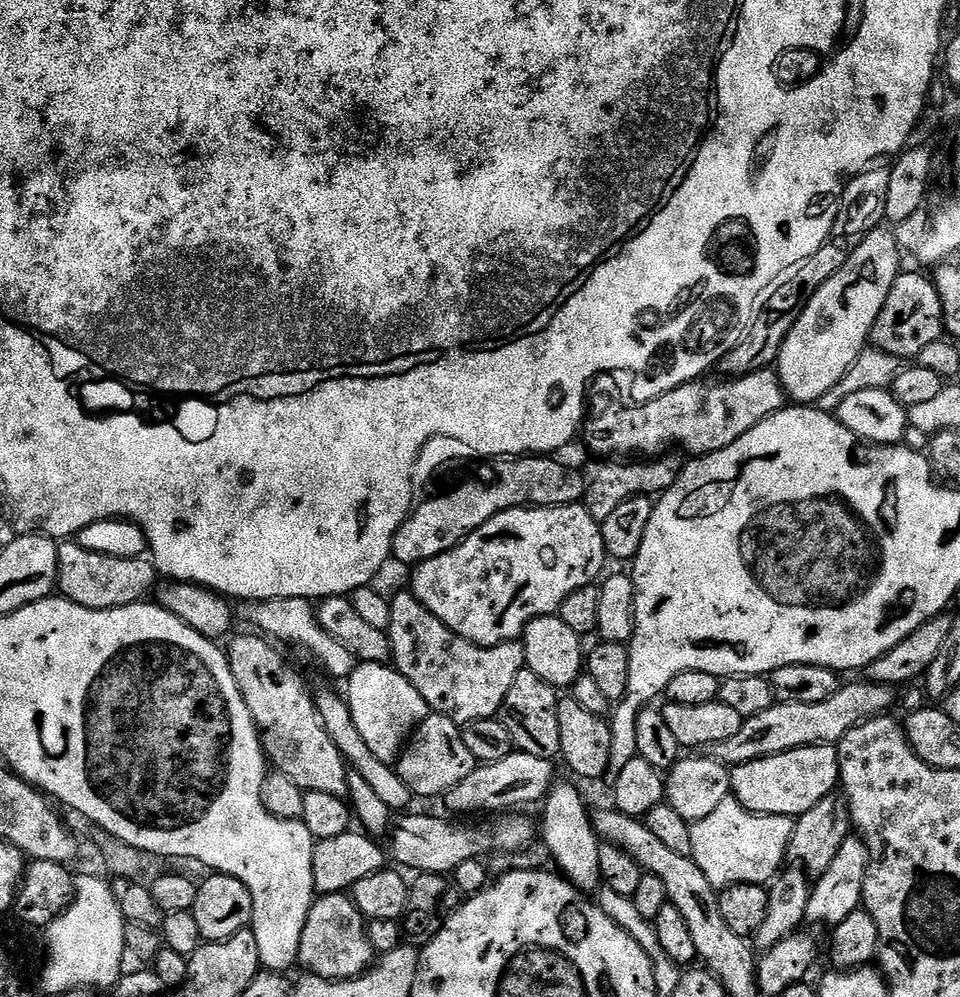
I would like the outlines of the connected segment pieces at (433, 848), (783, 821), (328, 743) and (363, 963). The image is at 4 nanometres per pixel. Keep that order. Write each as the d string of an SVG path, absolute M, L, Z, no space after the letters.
M409 811L407 814L400 814L395 817L394 820L394 827L391 829L390 832L390 841L392 840L392 852L390 848L390 856L397 860L400 864L405 864L408 868L417 868L415 871L417 873L423 874L425 872L429 872L430 874L434 874L435 876L444 876L445 874L452 874L455 873L455 870L458 866L462 864L462 862L470 862L471 860L483 857L485 854L484 851L488 848L488 832L484 828L475 828L472 824L451 824L448 820L443 820L440 816L427 816L424 812L412 812Z
M729 794L713 812L706 814L706 818L692 824L692 861L720 890L731 884L767 885L785 867L793 827L793 817L752 812Z
M233 635L227 641L226 651L234 678L260 732L265 757L275 771L286 774L290 782L305 792L347 797L350 768L322 720L314 692L271 639L255 635Z
M343 892L321 895L313 900L310 918L306 918L299 963L305 964L309 973L337 980L346 980L373 967L378 953L368 936L368 926L369 921L351 895Z

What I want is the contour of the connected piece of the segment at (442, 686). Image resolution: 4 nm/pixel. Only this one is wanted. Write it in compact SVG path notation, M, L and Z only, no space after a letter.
M407 591L391 597L392 625L386 630L396 671L420 691L433 713L449 716L461 726L482 718L499 717L514 678L526 666L523 643L507 642L487 648L470 642L443 624L423 605L415 591Z

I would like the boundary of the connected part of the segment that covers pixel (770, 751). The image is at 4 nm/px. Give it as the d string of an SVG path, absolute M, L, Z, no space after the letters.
M861 678L857 684L845 683L834 694L830 694L830 698L826 698L826 702L786 702L785 704L777 702L770 706L770 710L762 710L762 714L747 717L742 730L738 730L738 734L733 734L723 742L712 745L710 754L716 760L723 761L724 764L735 766L758 758L780 754L786 750L801 748L806 744L821 742L835 745L851 728L856 728L863 720L887 713L891 709L888 707L896 700L896 692L897 689L893 685L876 684L873 680Z

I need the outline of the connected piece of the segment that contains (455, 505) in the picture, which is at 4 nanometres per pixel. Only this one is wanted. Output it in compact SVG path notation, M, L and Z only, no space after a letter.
M526 454L523 460L519 461L515 467L515 471L513 472L503 472L498 478L494 478L490 482L486 483L486 486L482 486L480 484L468 485L468 486L452 486L449 487L449 492L444 492L441 496L432 496L429 498L425 504L417 503L410 515L408 515L407 520L405 520L404 524L400 529L396 531L396 537L394 538L394 542L392 543L392 556L394 560L397 560L400 564L409 564L409 566L415 566L421 564L422 562L426 562L430 558L438 558L438 554L446 554L446 550L450 550L454 546L458 546L462 543L463 540L466 539L474 530L478 530L484 525L486 522L490 522L490 518L494 518L498 514L502 514L506 510L510 510L511 508L519 508L524 505L532 505L532 506L551 506L553 504L579 504L584 500L584 490L586 487L586 476L583 471L580 472L576 468L571 468L568 464L563 464L562 461L556 460L560 458L553 458L548 454Z

